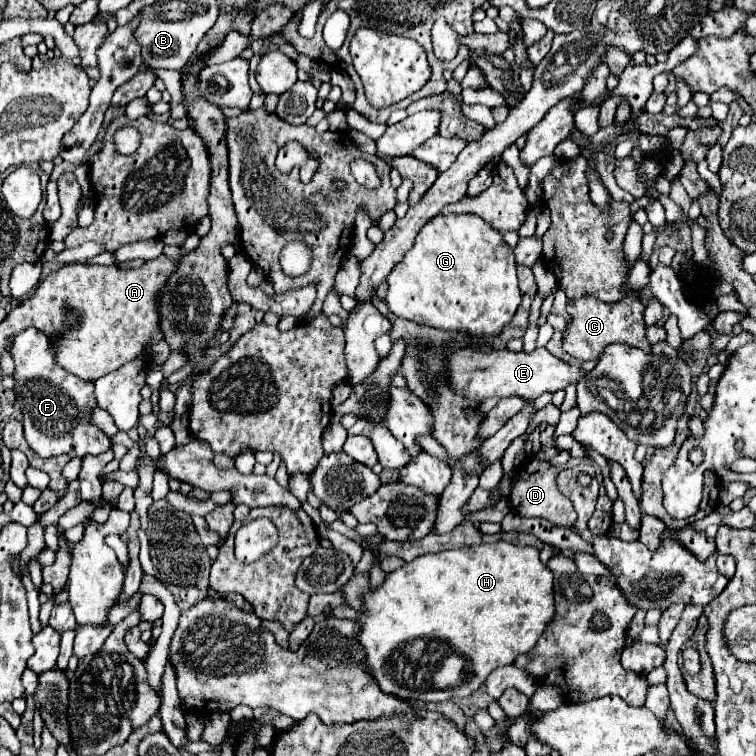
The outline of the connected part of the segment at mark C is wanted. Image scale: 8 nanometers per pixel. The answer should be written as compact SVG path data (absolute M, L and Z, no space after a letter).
M584 295L580 299L568 301L566 309L568 309L572 321L564 329L562 347L572 357L578 357L582 361L600 357L604 347L610 343L628 343L642 351L650 351L650 343L646 339L646 325L644 325L644 305L640 303L638 297L628 295L626 299L622 299L618 303L604 303L596 297Z

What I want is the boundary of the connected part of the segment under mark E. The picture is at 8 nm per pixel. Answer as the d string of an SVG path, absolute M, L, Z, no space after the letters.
M544 347L534 349L532 353L524 351L514 353L508 349L480 353L474 349L462 349L450 357L448 369L454 391L468 395L470 399L478 399L480 403L490 397L512 397L512 395L532 401L542 393L556 393L558 389L566 389L566 385L578 383L586 375L580 369L580 365L568 365L566 361L554 357Z

